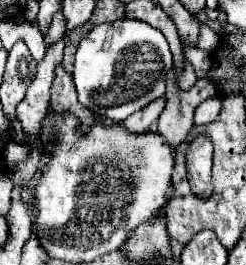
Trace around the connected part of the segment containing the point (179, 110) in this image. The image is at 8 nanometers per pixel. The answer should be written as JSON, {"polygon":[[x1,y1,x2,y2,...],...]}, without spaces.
{"polygon":[[174,73,168,77,166,107,158,117,158,131,172,149,188,139,188,133,194,125,196,105,212,95,216,95,216,89,208,81,198,81,190,91,182,91,174,83]]}

